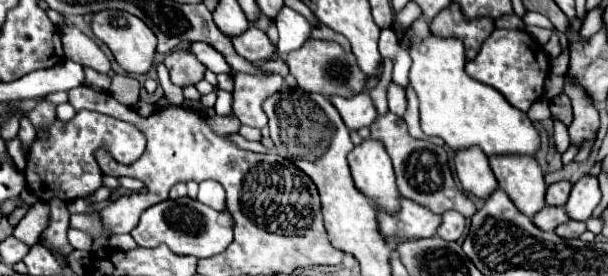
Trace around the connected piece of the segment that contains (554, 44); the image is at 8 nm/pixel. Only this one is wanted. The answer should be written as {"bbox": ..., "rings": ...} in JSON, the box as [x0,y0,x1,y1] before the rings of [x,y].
{"bbox":[544,33,562,59],"rings":[[[552,33],[550,41],[544,45],[544,51],[550,55],[550,59],[554,59],[554,57],[558,57],[558,55],[562,53],[562,45],[560,45],[560,37],[558,37],[558,33]]]}

